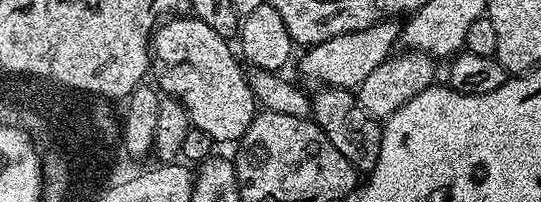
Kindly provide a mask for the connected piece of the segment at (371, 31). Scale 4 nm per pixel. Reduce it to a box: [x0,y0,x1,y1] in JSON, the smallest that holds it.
[300,21,401,90]

